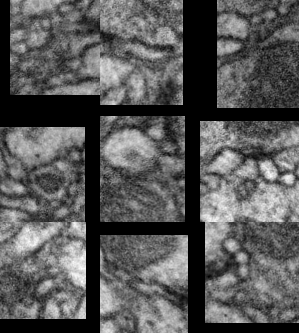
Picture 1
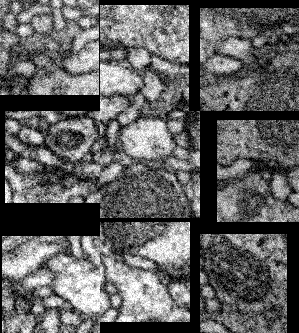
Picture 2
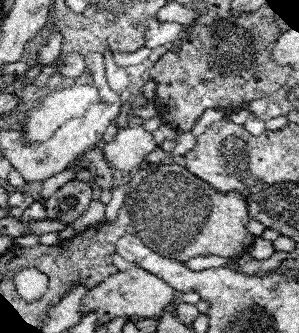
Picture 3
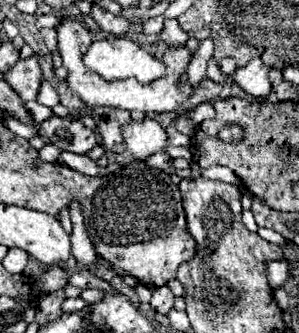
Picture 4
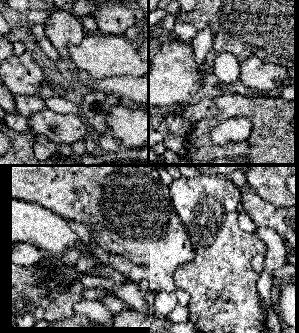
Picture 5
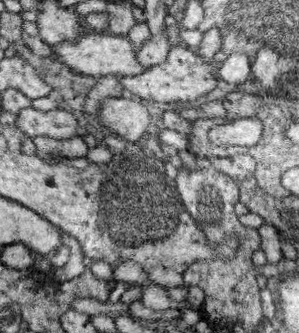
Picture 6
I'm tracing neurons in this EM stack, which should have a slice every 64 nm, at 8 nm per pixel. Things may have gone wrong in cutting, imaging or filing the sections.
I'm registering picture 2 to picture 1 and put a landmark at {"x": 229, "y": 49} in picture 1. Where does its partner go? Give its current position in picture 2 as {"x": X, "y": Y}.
{"x": 225, "y": 69}

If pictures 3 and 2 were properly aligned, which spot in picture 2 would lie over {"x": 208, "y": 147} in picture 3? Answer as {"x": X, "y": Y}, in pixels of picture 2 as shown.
{"x": 227, "y": 186}

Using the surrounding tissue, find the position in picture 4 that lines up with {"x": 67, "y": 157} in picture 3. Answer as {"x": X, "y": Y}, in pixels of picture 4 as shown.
{"x": 106, "y": 106}

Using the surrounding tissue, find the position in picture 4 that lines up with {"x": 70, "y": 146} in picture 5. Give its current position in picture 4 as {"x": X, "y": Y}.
{"x": 75, "y": 154}

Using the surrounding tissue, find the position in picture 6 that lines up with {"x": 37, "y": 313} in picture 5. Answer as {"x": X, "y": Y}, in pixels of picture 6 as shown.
{"x": 25, "y": 323}

